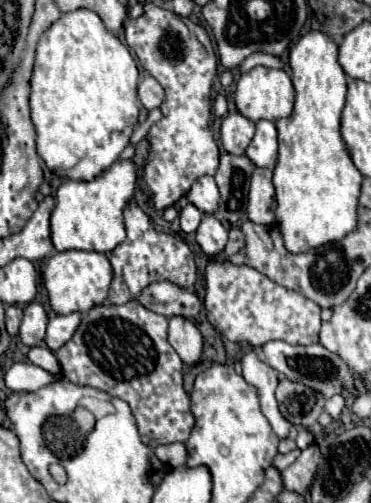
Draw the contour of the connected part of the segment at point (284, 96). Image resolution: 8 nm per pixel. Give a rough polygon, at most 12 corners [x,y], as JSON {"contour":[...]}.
{"contour":[[256,66],[240,76],[236,108],[252,122],[292,112],[284,70]]}

